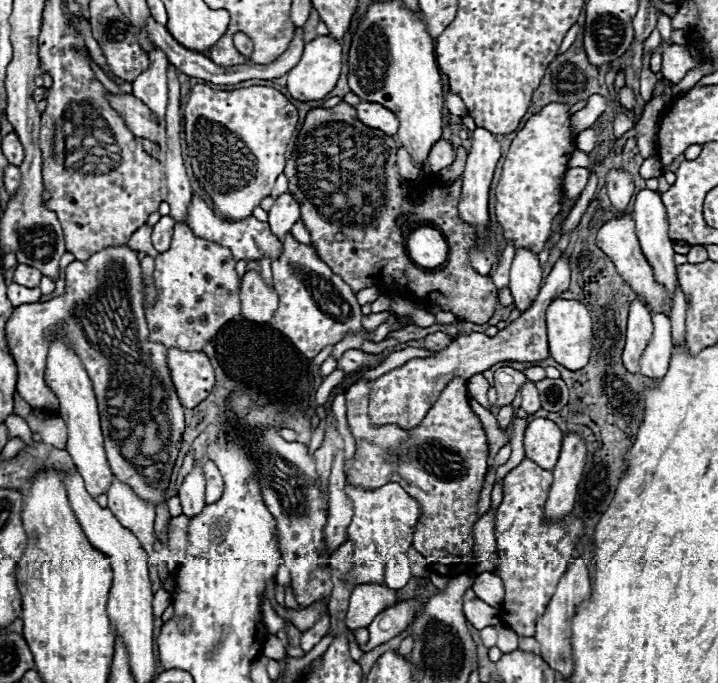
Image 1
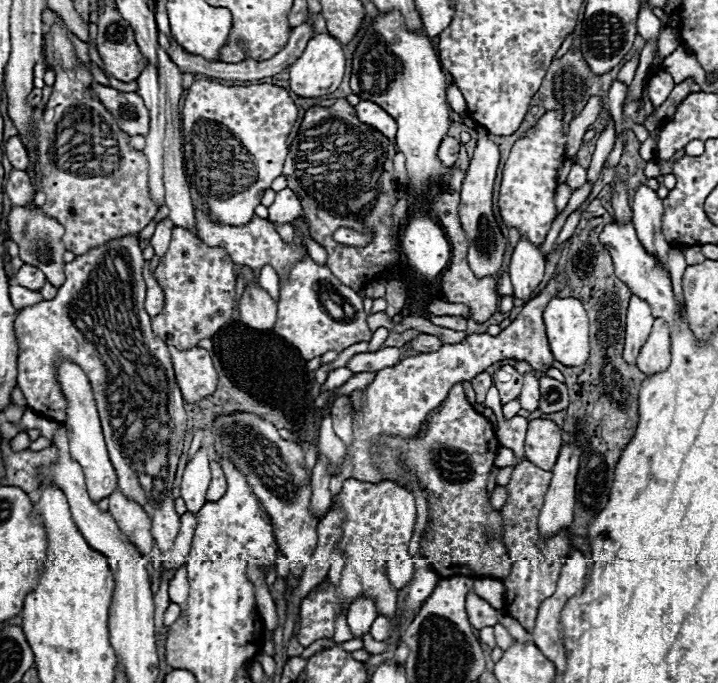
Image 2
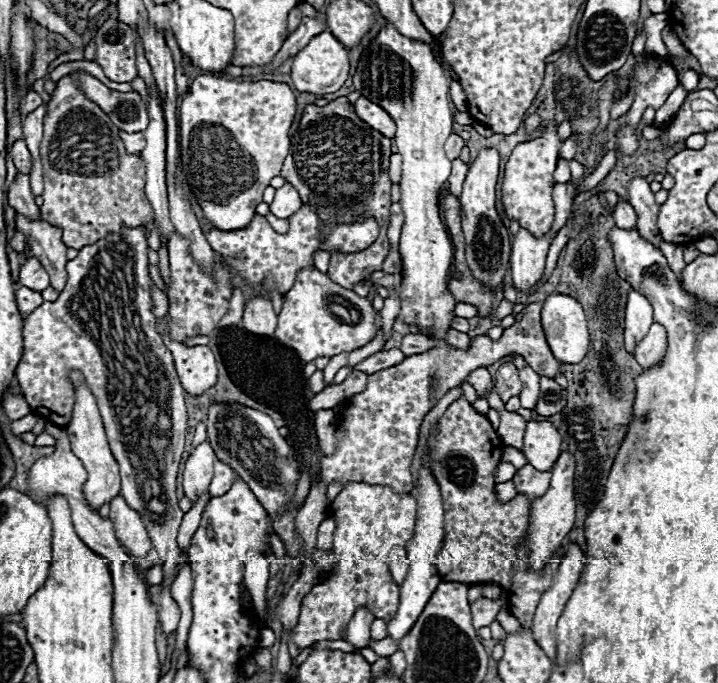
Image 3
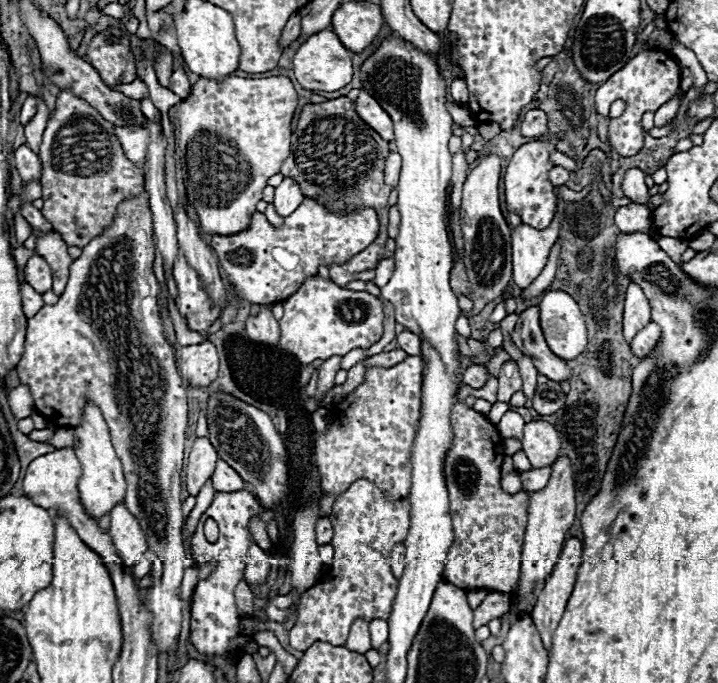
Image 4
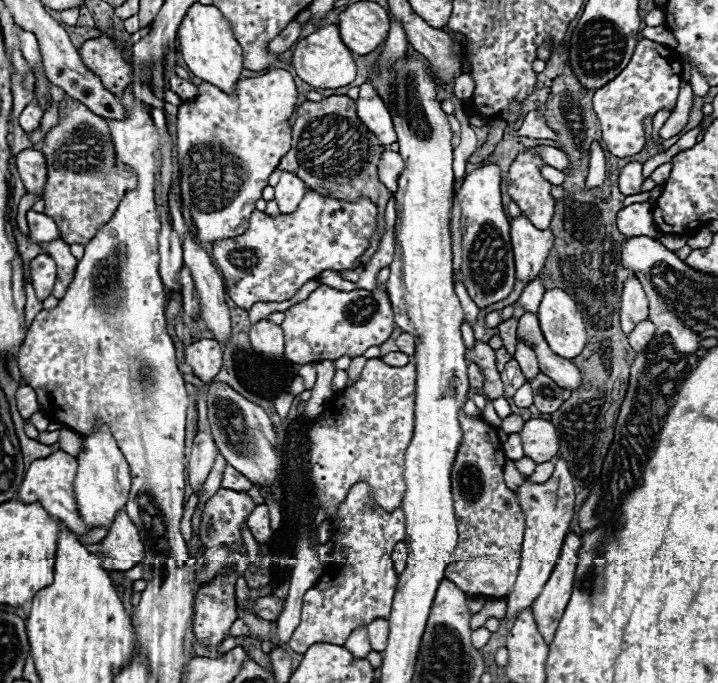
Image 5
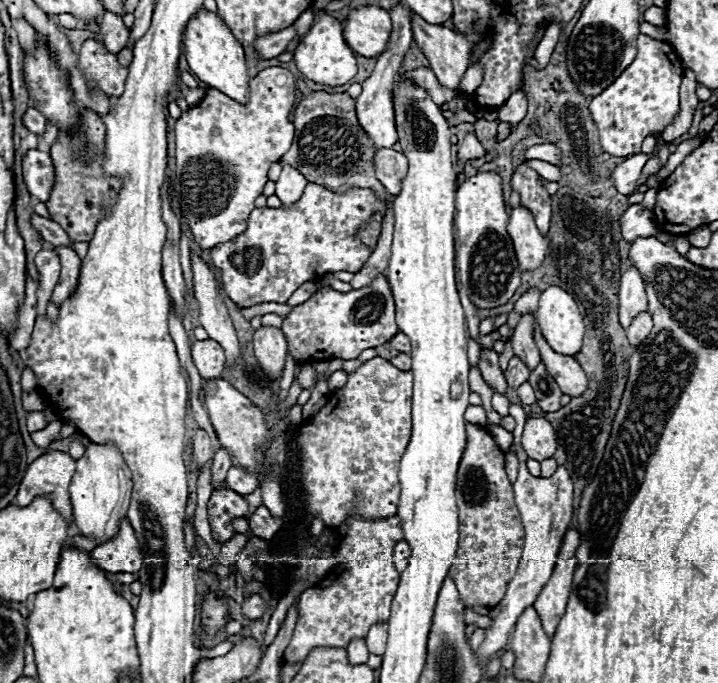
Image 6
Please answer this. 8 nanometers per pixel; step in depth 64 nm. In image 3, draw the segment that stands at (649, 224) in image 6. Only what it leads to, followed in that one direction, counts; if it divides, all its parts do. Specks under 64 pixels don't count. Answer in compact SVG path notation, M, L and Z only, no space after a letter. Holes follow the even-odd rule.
M618 196L618 204L614 208L614 222L618 228L634 228L636 224L636 212L622 196Z

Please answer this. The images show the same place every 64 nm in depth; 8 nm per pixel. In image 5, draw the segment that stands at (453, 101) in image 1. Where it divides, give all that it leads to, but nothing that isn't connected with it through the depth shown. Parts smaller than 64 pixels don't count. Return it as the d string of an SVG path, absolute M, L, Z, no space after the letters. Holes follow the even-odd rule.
M460 74L454 80L454 96L458 100L468 100L472 96L472 90L474 90L474 82L472 82L470 74Z

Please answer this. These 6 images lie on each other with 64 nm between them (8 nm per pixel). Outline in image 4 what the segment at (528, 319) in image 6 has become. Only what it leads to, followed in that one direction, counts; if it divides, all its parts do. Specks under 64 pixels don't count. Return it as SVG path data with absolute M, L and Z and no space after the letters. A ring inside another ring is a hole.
M522 356L522 360L518 362L518 368L520 368L520 376L524 380L524 386L522 386L522 392L526 396L526 408L532 408L532 398L534 398L534 392L536 392L536 378L538 378L538 372L532 364L532 360L528 356Z

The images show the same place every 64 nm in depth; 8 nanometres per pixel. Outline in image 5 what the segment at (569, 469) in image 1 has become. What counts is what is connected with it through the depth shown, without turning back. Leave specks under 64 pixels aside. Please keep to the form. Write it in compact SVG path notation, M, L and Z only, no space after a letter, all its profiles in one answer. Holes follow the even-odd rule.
M558 460L554 474L550 476L548 482L544 482L544 484L522 482L522 486L516 490L516 494L520 498L520 506L526 514L526 534L524 534L524 544L522 544L522 562L520 562L518 580L512 588L512 592L506 596L508 598L506 616L520 614L522 610L532 606L532 602L538 598L540 590L544 588L546 580L550 578L554 564L560 556L566 532L574 518L574 484L572 484L568 464L564 460Z

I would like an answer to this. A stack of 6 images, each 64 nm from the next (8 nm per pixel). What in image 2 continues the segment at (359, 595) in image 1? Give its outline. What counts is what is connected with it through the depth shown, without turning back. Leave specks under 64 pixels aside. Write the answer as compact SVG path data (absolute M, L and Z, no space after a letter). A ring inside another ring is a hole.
M358 596L348 608L348 626L354 634L354 638L362 638L362 634L366 634L370 630L376 616L378 616L378 608L376 608L374 598Z

